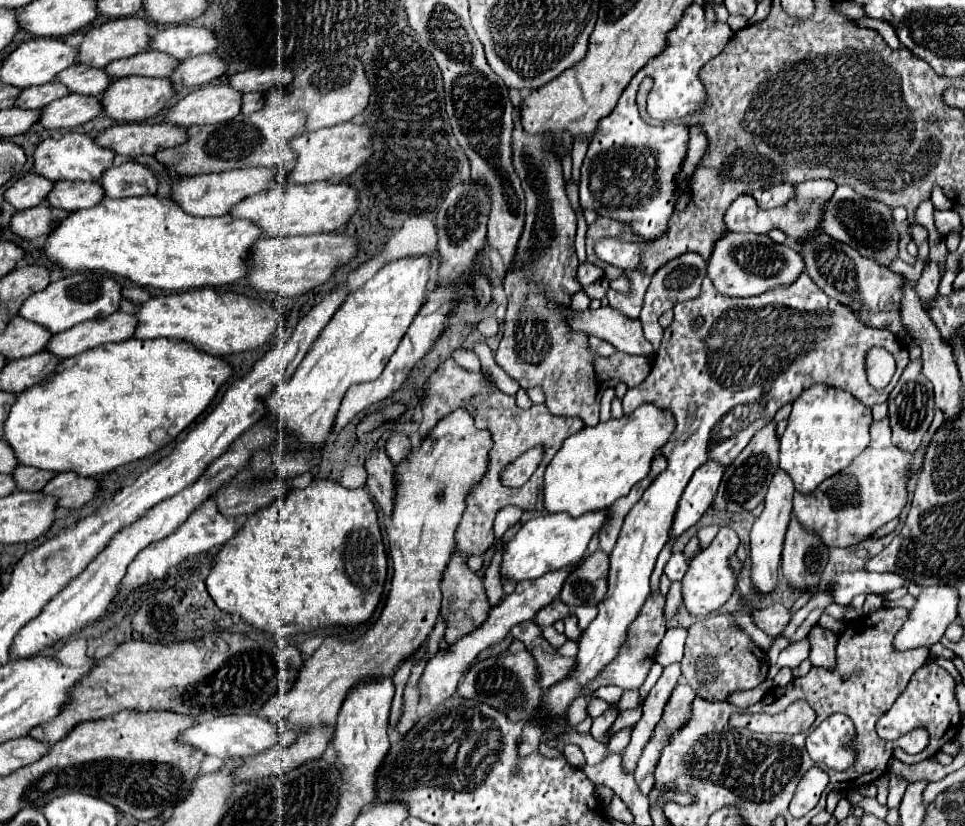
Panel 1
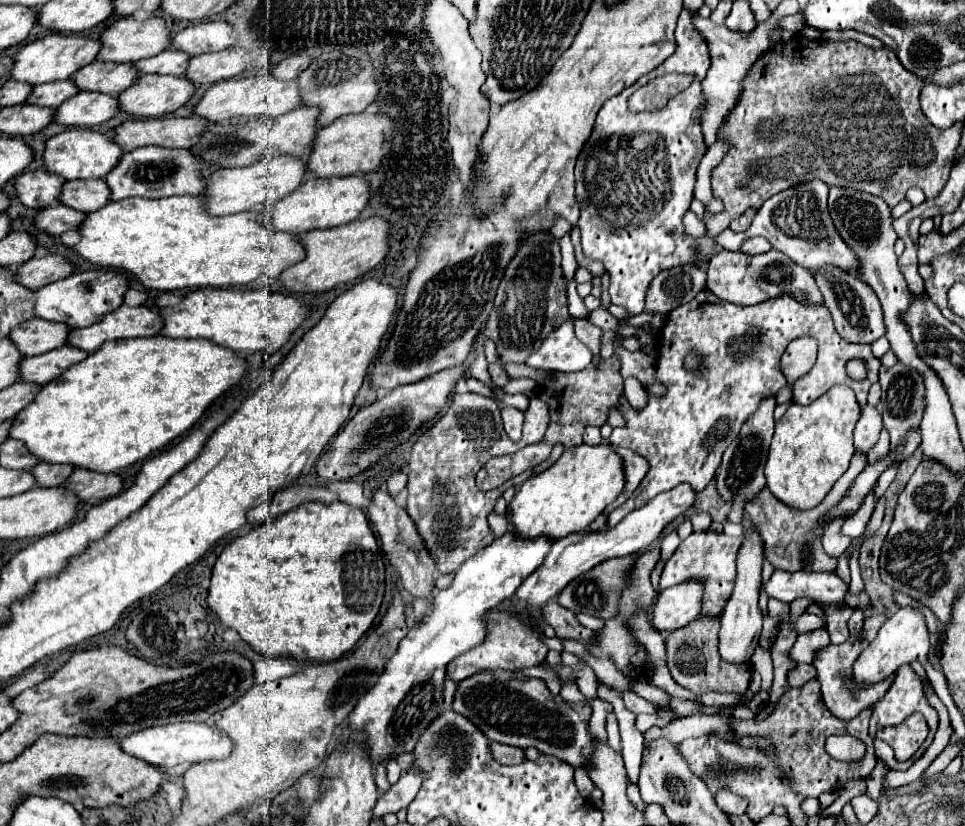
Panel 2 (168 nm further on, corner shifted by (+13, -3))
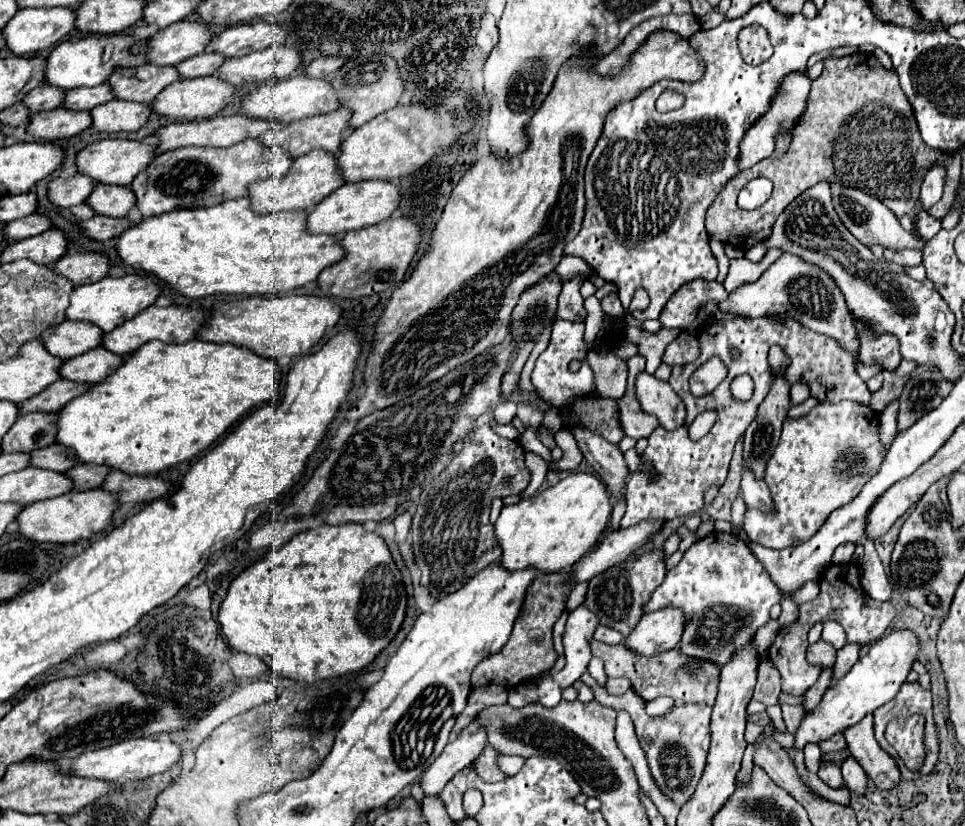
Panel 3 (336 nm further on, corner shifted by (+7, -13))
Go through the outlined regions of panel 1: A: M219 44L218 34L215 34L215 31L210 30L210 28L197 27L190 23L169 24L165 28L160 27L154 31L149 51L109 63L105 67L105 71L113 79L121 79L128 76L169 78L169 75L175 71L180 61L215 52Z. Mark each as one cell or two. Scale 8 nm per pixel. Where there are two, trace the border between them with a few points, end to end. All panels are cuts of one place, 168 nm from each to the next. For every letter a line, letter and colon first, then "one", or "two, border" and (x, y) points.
A: two, border (149, 50), (162, 50), (180, 60)

